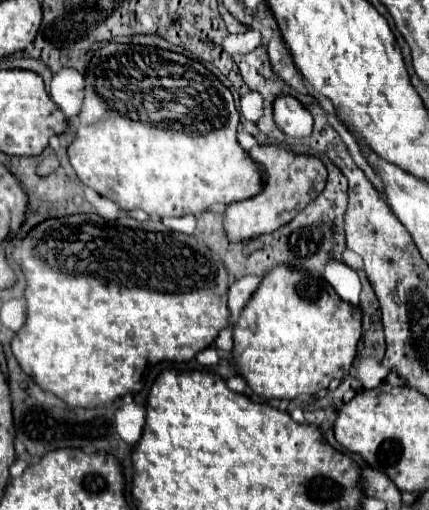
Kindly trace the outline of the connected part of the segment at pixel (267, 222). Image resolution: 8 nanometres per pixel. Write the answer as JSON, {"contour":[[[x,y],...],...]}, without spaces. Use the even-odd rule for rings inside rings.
{"contour":[[[256,145],[248,151],[250,159],[254,159],[258,165],[262,165],[264,173],[268,175],[268,181],[264,183],[262,191],[246,201],[230,203],[224,213],[224,231],[226,237],[234,243],[254,239],[258,235],[276,231],[284,227],[304,205],[308,205],[326,185],[326,167],[318,157],[308,155],[294,155],[282,147],[276,145]]]}

